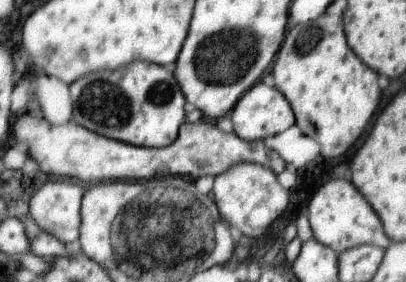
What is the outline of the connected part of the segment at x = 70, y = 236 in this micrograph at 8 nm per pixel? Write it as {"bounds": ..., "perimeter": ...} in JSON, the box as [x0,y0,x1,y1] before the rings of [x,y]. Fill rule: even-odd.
{"bounds":[30,181,86,245],"perimeter":[[[51,181],[47,183],[30,202],[31,218],[39,225],[39,228],[62,243],[78,245],[82,233],[82,204],[86,197],[86,191],[71,181]]]}

